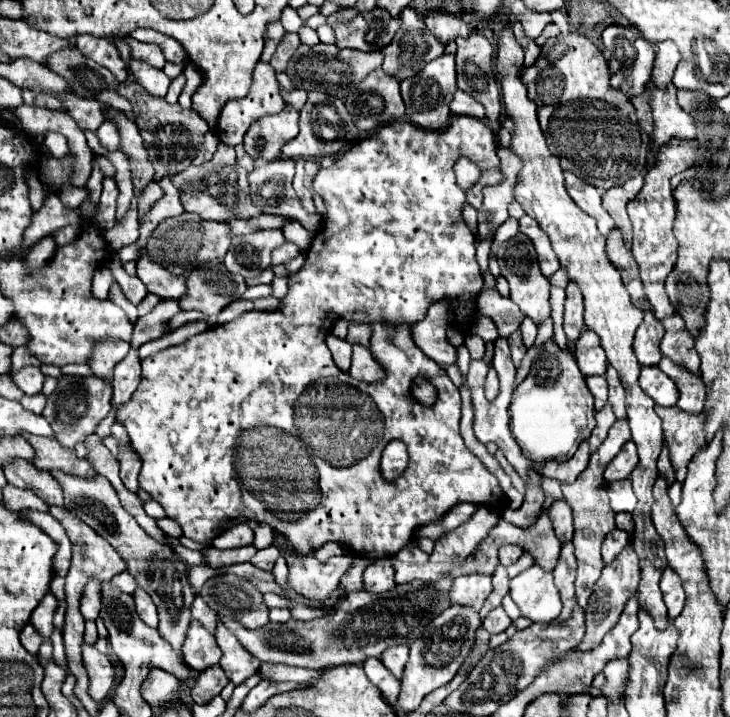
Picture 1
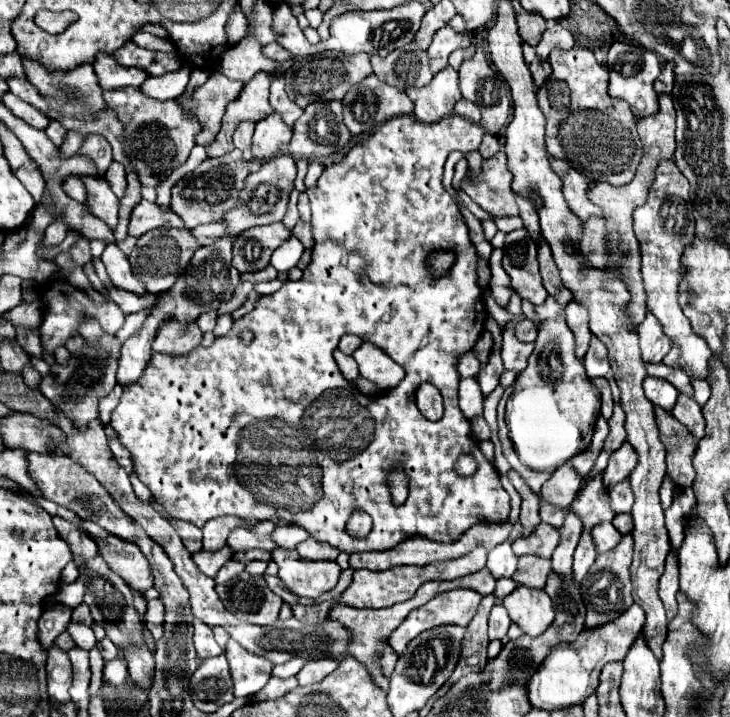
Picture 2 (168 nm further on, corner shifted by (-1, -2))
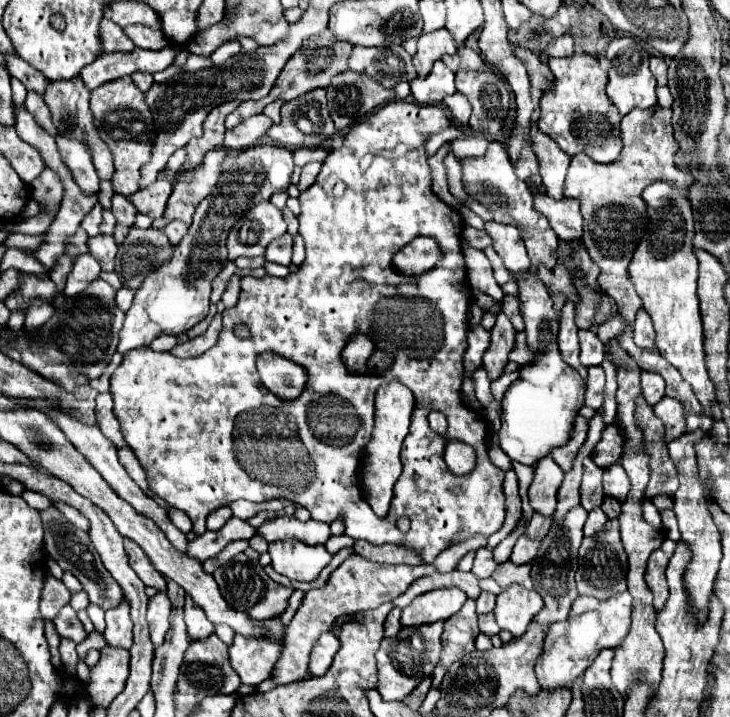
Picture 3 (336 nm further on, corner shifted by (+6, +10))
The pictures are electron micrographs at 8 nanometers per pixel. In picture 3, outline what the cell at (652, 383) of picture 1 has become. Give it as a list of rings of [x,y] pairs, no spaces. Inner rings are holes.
[[[642,372],[640,378],[642,384],[642,394],[648,400],[648,404],[658,404],[658,400],[664,396],[664,378],[656,372]]]

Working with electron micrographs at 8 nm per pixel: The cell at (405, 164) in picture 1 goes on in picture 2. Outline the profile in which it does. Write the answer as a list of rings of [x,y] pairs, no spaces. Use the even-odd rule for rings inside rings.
[[[451,114],[449,118],[443,118],[435,124],[423,124],[419,120],[415,120],[413,116],[395,116],[395,120],[387,120],[387,124],[379,126],[379,130],[375,134],[371,134],[369,138],[365,138],[363,142],[355,144],[349,154],[339,162],[333,164],[329,168],[325,168],[325,172],[321,174],[319,182],[315,188],[307,190],[311,208],[313,208],[313,216],[311,216],[311,228],[313,228],[313,258],[309,262],[309,266],[303,270],[303,278],[293,282],[287,280],[283,282],[283,286],[267,296],[259,296],[259,300],[255,302],[255,308],[245,314],[241,320],[235,320],[233,328],[217,338],[209,348],[195,348],[191,354],[187,356],[165,356],[165,354],[153,354],[151,362],[147,364],[147,368],[143,370],[143,376],[135,382],[129,384],[127,388],[123,388],[123,396],[117,404],[117,408],[111,414],[111,428],[119,434],[121,444],[131,452],[133,462],[135,462],[135,474],[139,476],[139,480],[151,490],[153,498],[165,508],[165,512],[177,520],[185,520],[191,522],[199,528],[205,526],[207,520],[211,518],[219,518],[225,514],[237,514],[239,518],[257,518],[257,520],[271,520],[271,518],[279,518],[287,524],[297,524],[301,528],[305,528],[309,532],[311,538],[321,540],[321,542],[329,542],[333,546],[337,546],[341,552],[353,554],[353,552],[383,552],[383,550],[391,550],[395,548],[399,542],[411,538],[411,536],[423,536],[429,538],[433,542],[455,542],[459,540],[459,536],[463,532],[467,532],[471,526],[479,524],[479,522],[505,522],[509,518],[509,494],[503,490],[501,482],[499,482],[499,472],[495,470],[495,466],[481,454],[479,446],[473,442],[471,434],[471,422],[463,416],[463,412],[457,406],[457,388],[459,388],[459,372],[457,372],[457,362],[459,356],[469,352],[475,342],[479,340],[479,336],[485,330],[485,320],[487,320],[487,310],[485,310],[485,302],[481,302],[483,292],[477,284],[477,252],[469,240],[469,230],[467,224],[453,200],[453,196],[443,188],[441,184],[441,176],[443,176],[443,164],[449,156],[449,152],[453,150],[461,150],[461,152],[471,152],[477,150],[481,144],[485,130],[479,124],[473,124],[457,114]],[[429,248],[453,248],[453,252],[457,254],[457,262],[451,268],[451,274],[443,280],[433,280],[427,274],[427,266],[425,266],[425,258],[429,254]],[[243,330],[251,330],[255,334],[255,340],[251,344],[243,344],[241,342],[241,332]],[[343,334],[355,334],[363,340],[369,340],[371,344],[375,344],[377,348],[385,348],[385,352],[405,368],[407,376],[405,380],[401,380],[401,384],[397,388],[393,388],[387,396],[373,396],[371,402],[367,396],[363,396],[359,390],[353,388],[353,384],[349,380],[343,378],[343,374],[337,368],[337,362],[333,358],[333,350],[339,344],[339,338]],[[429,382],[433,384],[441,396],[443,396],[443,404],[445,404],[445,414],[439,422],[431,422],[427,420],[419,408],[415,406],[415,392],[419,388],[419,384]],[[333,392],[333,394],[343,394],[343,400],[333,404],[333,402],[321,402],[319,406],[311,406],[313,402],[317,402],[323,394]],[[271,418],[279,418],[283,422],[259,422],[259,420],[271,420]],[[461,454],[471,454],[477,462],[479,462],[479,470],[469,476],[463,478],[459,474],[455,474],[453,464]],[[399,460],[405,466],[405,472],[409,474],[409,498],[403,506],[393,506],[391,504],[391,496],[389,496],[389,488],[385,484],[385,474],[399,464]],[[353,510],[363,510],[373,518],[373,528],[365,538],[355,538],[349,536],[343,528],[345,522],[349,520]]]

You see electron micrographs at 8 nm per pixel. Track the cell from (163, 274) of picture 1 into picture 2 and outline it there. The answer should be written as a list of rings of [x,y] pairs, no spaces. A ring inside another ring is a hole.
[[[105,284],[103,288],[109,292],[111,300],[115,304],[119,304],[119,308],[123,308],[125,316],[135,314],[135,312],[139,312],[143,308],[151,308],[159,298],[159,295],[145,294],[144,296],[139,296],[133,292],[123,292],[121,288],[117,288],[113,284]]]

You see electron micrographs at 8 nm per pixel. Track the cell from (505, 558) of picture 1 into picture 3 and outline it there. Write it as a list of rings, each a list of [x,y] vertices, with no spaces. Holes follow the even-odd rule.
[[[480,548],[476,550],[476,560],[474,560],[474,566],[472,566],[472,572],[478,576],[478,578],[488,578],[492,576],[494,568],[496,568],[496,560],[494,560],[494,552],[490,548]]]

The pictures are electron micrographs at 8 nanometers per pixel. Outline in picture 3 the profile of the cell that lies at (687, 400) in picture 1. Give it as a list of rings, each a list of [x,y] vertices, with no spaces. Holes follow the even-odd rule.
[[[664,396],[654,406],[654,412],[664,422],[668,440],[676,440],[686,432],[686,416],[684,416],[684,406],[680,404],[680,400]]]

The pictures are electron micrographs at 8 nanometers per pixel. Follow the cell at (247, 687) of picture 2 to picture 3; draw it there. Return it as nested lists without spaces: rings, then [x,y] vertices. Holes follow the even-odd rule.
[[[236,634],[232,646],[228,648],[228,656],[242,684],[258,686],[270,676],[272,666],[280,656],[280,644],[272,640],[256,640]]]

